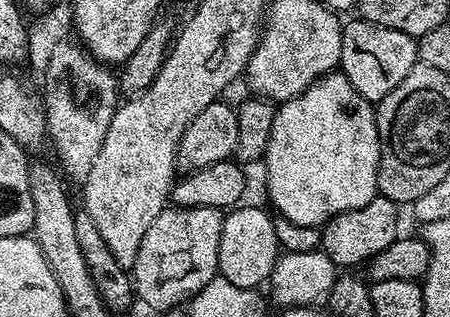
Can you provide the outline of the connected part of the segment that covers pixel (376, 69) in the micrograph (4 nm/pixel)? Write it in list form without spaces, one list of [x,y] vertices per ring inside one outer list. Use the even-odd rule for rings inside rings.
[[[363,19],[345,20],[342,25],[342,55],[339,72],[350,79],[354,91],[367,101],[379,103],[418,64],[417,38]]]

